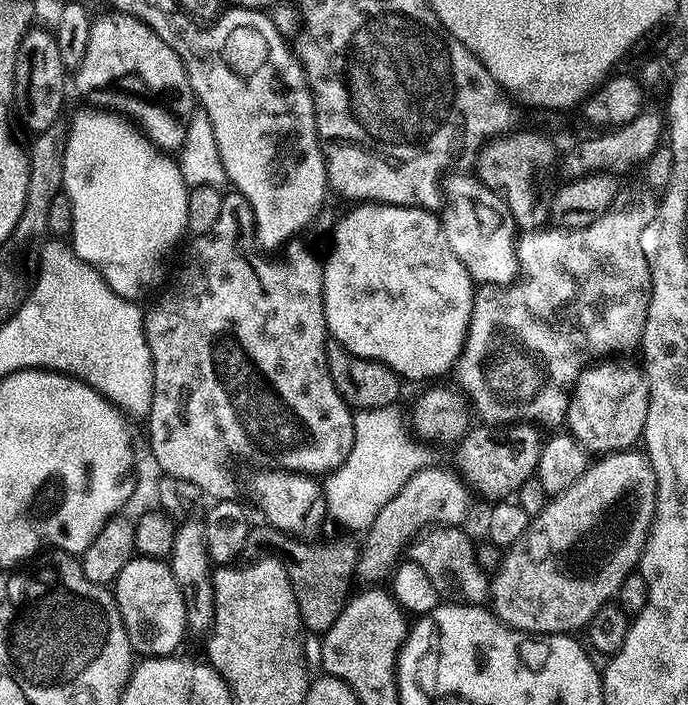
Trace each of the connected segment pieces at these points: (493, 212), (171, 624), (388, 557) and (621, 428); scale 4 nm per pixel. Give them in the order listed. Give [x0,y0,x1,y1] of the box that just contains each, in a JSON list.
[[442,175,520,285],[114,555,189,657],[356,466,474,586],[566,358,648,454]]

